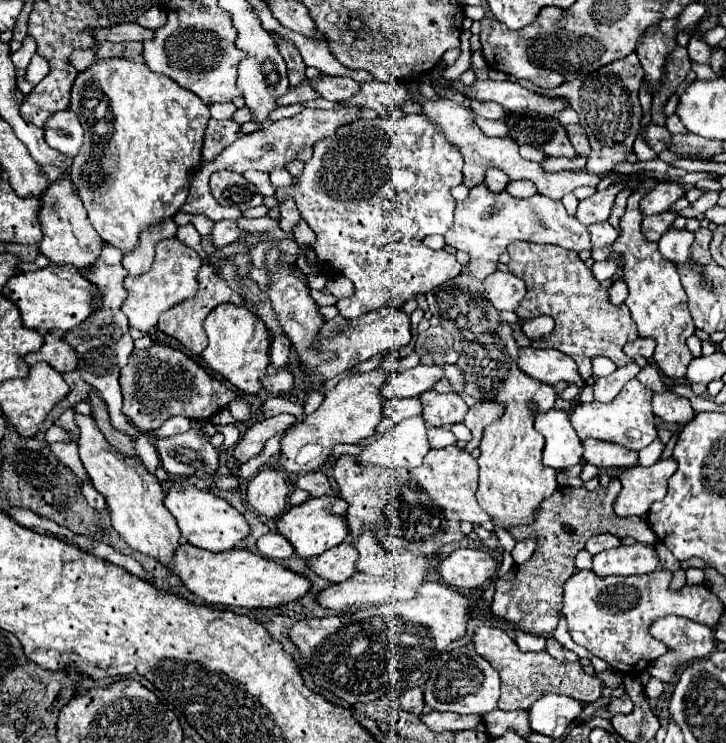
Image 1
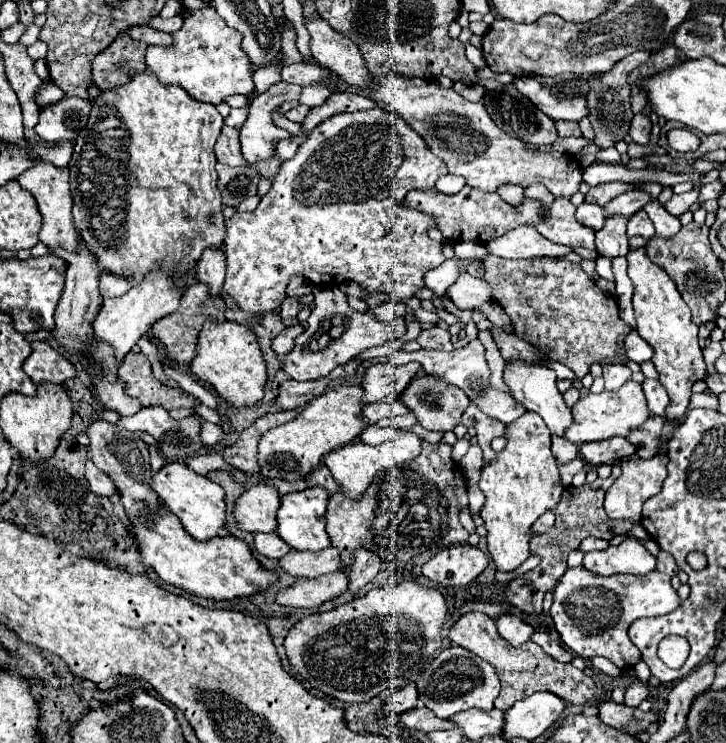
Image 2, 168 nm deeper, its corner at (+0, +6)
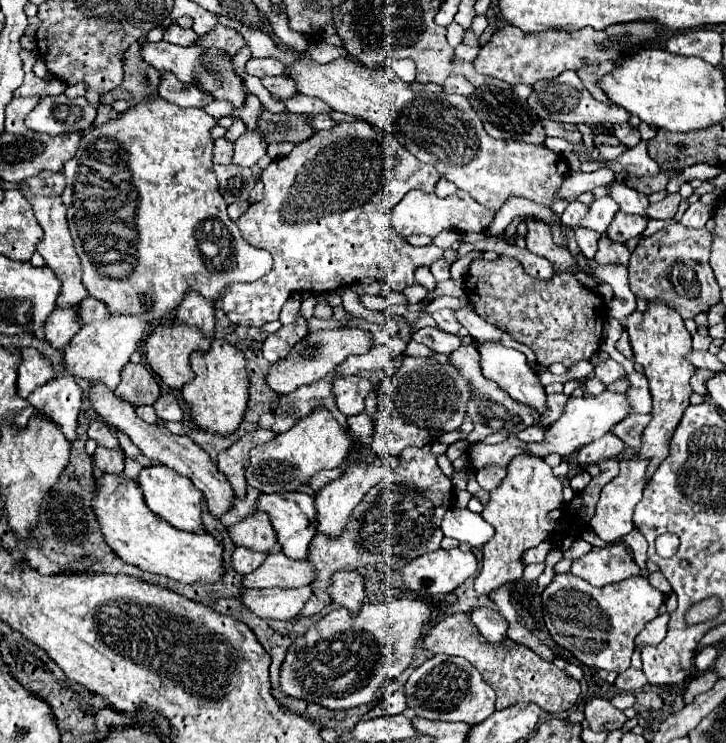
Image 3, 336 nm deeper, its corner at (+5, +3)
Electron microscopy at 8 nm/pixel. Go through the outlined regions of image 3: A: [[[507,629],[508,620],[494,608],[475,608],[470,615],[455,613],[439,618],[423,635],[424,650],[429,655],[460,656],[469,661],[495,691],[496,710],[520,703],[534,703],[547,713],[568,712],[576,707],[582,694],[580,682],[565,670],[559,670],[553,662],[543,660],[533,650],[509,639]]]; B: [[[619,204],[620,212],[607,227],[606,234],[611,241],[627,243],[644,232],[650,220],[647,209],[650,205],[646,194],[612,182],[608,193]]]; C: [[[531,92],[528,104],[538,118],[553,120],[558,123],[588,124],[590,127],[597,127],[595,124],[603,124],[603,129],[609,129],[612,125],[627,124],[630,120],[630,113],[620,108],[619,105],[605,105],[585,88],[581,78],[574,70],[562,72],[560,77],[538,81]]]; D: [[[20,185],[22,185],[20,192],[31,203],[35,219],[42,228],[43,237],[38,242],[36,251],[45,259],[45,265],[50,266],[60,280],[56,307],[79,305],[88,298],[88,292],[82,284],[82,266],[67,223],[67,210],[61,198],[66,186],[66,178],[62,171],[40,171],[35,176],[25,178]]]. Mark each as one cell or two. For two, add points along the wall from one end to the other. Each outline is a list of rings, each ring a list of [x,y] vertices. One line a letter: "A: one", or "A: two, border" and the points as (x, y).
A: two, border (469, 615), (470, 621), (486, 639), (501, 641), (507, 637)
B: two, border (620, 211), (637, 213), (642, 215), (647, 221)
C: one
D: one

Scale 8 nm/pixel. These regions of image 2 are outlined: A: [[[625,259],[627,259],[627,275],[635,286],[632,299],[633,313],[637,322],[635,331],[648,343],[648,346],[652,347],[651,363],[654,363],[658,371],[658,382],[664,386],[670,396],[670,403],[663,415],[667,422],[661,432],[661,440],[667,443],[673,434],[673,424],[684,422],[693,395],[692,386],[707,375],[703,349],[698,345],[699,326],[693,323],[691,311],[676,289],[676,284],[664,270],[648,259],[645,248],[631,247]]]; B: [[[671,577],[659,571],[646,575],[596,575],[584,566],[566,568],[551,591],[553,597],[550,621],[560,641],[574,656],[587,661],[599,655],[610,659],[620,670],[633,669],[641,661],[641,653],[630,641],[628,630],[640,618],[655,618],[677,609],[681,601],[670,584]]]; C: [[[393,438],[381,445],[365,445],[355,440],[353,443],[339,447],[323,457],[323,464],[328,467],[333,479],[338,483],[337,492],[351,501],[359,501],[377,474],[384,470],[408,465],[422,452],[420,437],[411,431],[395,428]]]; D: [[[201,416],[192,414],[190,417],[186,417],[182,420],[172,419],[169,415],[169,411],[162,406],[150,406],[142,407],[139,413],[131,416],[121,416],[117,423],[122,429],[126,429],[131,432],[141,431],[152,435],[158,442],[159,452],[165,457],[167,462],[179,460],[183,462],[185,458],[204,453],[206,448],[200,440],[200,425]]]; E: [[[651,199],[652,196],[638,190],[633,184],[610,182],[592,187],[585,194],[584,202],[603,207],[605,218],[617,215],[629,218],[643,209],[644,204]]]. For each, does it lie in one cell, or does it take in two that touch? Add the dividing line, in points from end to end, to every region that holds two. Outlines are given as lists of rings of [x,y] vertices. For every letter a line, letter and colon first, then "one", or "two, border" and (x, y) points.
A: one
B: one
C: one
D: one
E: two, border (635, 188), (616, 194), (603, 206)

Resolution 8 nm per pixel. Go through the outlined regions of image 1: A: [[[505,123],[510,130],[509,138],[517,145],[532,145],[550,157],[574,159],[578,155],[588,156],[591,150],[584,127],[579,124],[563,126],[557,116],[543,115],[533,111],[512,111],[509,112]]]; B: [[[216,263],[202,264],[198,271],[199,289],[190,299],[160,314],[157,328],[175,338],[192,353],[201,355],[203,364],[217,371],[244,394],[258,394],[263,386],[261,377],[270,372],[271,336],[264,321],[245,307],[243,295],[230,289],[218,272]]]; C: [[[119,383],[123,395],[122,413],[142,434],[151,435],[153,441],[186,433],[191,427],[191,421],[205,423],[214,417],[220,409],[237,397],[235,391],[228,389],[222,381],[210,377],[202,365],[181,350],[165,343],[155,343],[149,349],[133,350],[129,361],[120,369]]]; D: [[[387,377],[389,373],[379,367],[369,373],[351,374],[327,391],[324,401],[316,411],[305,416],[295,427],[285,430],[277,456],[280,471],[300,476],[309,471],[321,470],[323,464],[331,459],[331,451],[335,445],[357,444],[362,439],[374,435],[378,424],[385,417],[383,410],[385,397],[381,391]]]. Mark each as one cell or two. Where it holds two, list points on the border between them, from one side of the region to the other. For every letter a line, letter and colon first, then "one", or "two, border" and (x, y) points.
A: two, border (565, 126), (567, 136), (579, 154)
B: two, border (244, 305), (222, 302), (205, 317), (202, 323), (206, 345), (201, 354)
C: two, border (191, 420), (179, 414), (170, 416), (151, 435)
D: one

